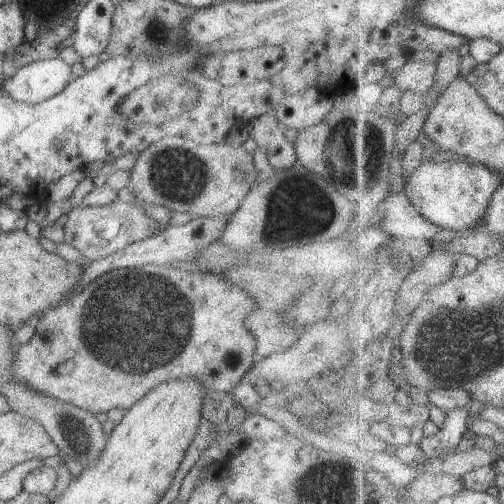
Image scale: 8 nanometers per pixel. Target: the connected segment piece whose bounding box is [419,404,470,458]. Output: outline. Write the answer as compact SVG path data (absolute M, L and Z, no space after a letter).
M469 405L448 411L448 419L445 426L432 437L425 437L419 443L428 458L443 457L456 451L457 444L466 433Z

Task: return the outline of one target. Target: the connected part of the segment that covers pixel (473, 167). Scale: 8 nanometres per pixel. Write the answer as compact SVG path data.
M428 159L411 174L403 189L422 217L440 229L455 230L465 235L479 228L483 220L487 222L491 198L500 186L499 176L483 164L468 160L433 162Z

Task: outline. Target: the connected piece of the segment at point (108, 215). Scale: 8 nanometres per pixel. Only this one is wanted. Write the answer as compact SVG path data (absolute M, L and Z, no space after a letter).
M116 200L109 205L97 207L78 205L66 215L63 240L68 246L75 248L88 262L105 258L109 254L123 250L133 242L149 238L162 230L162 224L153 220L154 218L149 216L141 206L135 206L133 201L123 203Z

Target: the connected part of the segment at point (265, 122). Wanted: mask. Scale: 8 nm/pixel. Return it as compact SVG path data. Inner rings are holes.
M273 111L259 116L247 127L249 137L263 150L269 165L276 170L289 170L297 158L293 143L289 143L278 128Z

